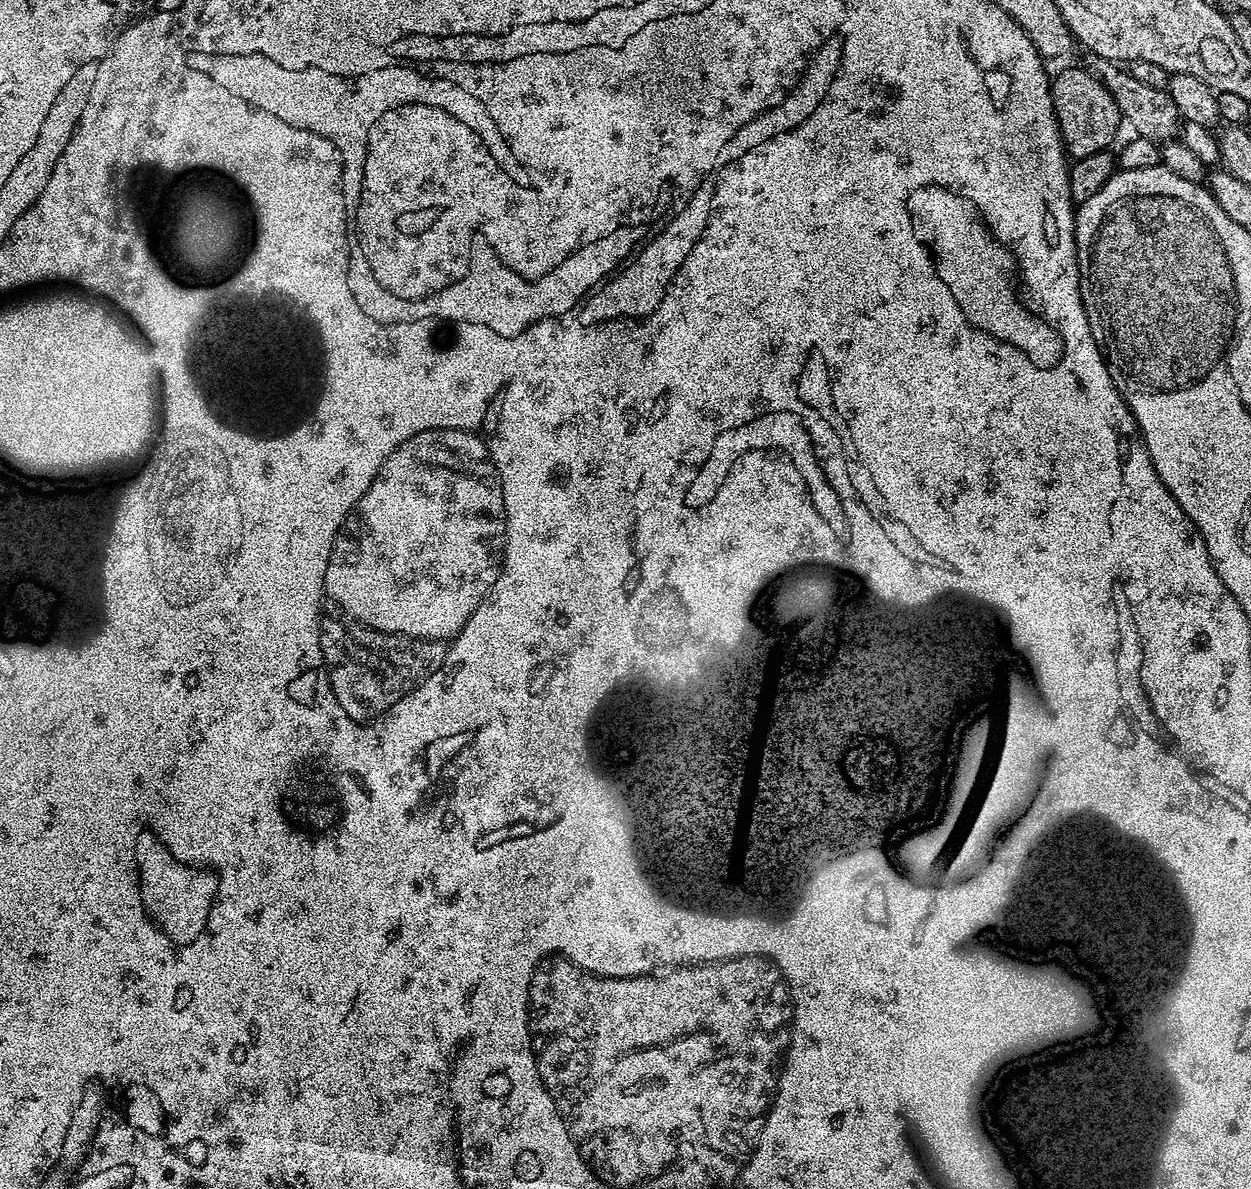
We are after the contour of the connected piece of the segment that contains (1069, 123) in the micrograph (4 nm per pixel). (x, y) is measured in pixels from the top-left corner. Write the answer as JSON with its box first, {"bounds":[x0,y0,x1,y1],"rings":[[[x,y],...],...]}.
{"bounds":[1050,68,1122,161],"rings":[[[1064,68],[1057,76],[1055,73],[1050,80],[1052,105],[1060,127],[1060,137],[1065,153],[1073,161],[1111,149],[1116,131],[1122,128],[1118,102],[1114,102],[1110,90],[1100,81],[1099,76],[1089,69],[1088,72],[1084,68]]]}

